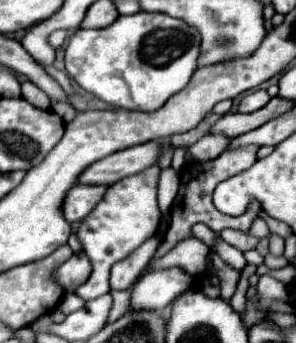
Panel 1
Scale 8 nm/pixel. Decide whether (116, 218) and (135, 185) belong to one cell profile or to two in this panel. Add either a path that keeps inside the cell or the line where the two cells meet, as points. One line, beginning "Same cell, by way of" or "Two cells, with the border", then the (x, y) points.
Same cell, by way of (126, 211)

